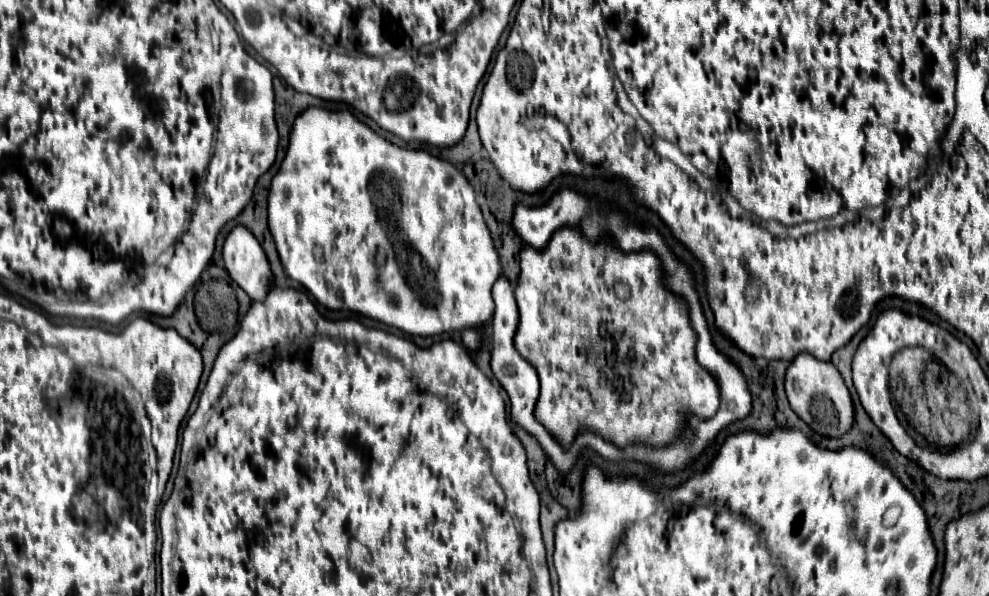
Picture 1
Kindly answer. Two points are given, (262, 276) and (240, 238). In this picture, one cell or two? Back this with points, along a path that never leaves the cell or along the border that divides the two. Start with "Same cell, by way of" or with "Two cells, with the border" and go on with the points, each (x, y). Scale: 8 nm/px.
Same cell, by way of (256, 261)

